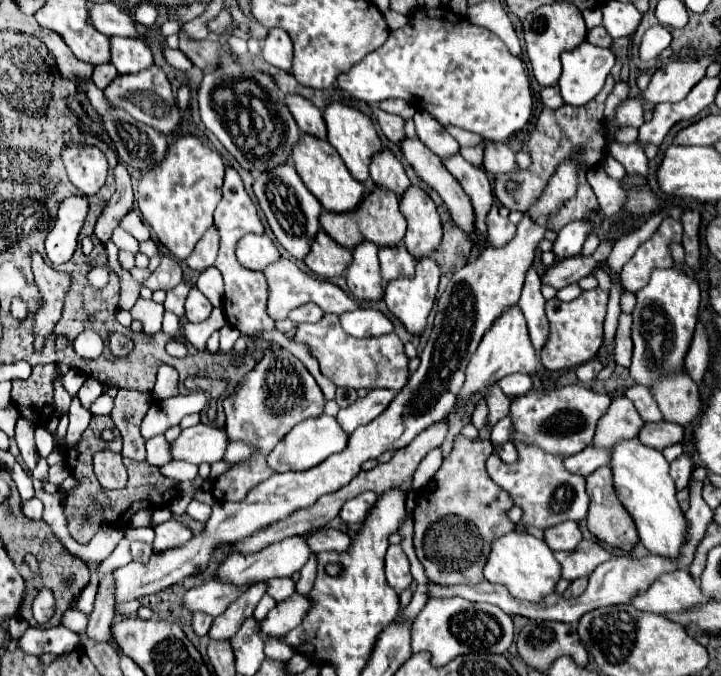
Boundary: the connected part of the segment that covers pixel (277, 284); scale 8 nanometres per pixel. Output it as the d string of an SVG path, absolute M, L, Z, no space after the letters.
M282 257L278 263L270 265L263 271L269 286L269 298L268 298L268 315L272 317L274 321L280 321L288 317L288 313L296 307L300 307L302 303L316 303L322 307L324 313L346 313L346 311L354 311L354 309L360 309L360 305L356 303L356 299L348 297L338 285L330 283L330 281L324 281L324 279L316 279L316 277L310 277L308 273L300 271L296 267L296 263L292 263L290 259Z

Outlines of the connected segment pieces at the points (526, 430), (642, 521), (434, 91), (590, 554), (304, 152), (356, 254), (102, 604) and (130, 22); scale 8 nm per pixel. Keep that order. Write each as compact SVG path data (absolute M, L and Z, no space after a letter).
M580 385L550 387L550 389L532 389L526 395L520 395L510 405L512 419L512 439L528 445L536 445L542 451L556 455L576 455L592 443L596 423L608 409L610 397L596 393Z
M638 437L622 439L612 447L610 469L614 477L614 489L628 515L634 519L640 541L654 555L678 557L688 523L678 507L674 481L668 475L668 467L670 465L664 455L658 449L642 445Z
M420 7L404 29L390 31L388 41L380 49L372 51L356 67L340 75L338 87L366 103L404 99L410 105L416 105L416 109L428 111L442 127L462 127L466 131L482 135L486 141L502 143L526 127L534 107L530 77L522 59L514 57L508 47L500 43L500 37L492 35L492 31L468 23L466 17L454 15L446 7L438 11Z
M584 539L572 553L556 551L554 557L562 565L562 577L574 581L580 577L588 577L600 563L608 561L612 553L604 549L598 541Z
M300 135L300 147L292 153L296 171L304 185L314 193L314 197L322 203L326 211L352 211L356 205L360 205L362 197L366 195L368 187L362 183L356 183L352 175L348 175L348 169L344 167L344 161L340 155L336 155L336 149L326 139L316 139L312 135Z
M364 241L356 251L352 251L352 263L346 271L346 281L350 291L358 299L380 299L384 293L380 267L378 267L378 247Z
M106 575L100 581L94 611L92 611L92 615L88 619L88 627L84 631L88 635L88 639L100 641L100 639L110 637L110 625L114 621L114 589L110 589L110 579L112 579L112 575Z
M102 3L102 5L90 5L90 19L92 25L108 35L108 37L132 37L132 39L146 39L136 31L134 19L128 11L118 9L114 3Z

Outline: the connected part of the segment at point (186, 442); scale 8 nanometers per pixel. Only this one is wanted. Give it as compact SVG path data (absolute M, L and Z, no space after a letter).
M198 423L190 429L182 429L182 435L172 443L172 457L176 461L188 461L194 465L214 463L224 459L228 437L224 429L216 429L204 423Z

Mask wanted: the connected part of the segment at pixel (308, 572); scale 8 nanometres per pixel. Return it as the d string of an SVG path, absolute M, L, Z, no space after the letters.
M312 553L312 557L308 559L308 563L300 571L300 581L296 583L296 591L300 591L302 595L306 595L312 589L314 581L316 581L316 555Z

